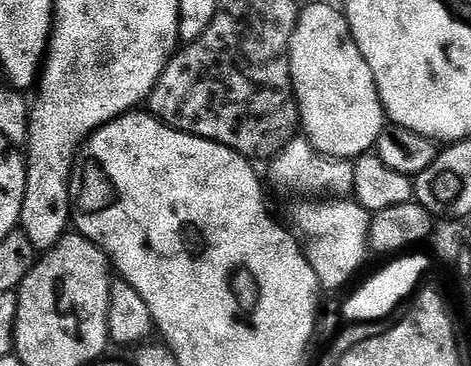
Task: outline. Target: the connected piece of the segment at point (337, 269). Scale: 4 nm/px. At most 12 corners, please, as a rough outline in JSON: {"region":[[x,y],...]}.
{"region":[[302,198],[290,216],[323,293],[368,257],[371,213]]}

